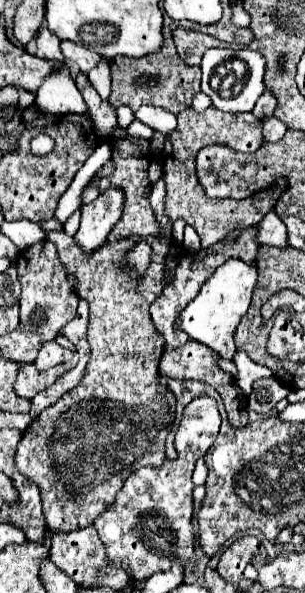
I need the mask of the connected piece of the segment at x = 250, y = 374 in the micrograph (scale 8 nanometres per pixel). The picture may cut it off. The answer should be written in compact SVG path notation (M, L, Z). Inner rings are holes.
M237 352L233 361L238 369L236 383L245 397L248 397L249 393L253 390L253 383L257 378L273 376L270 369L251 361L245 352Z

